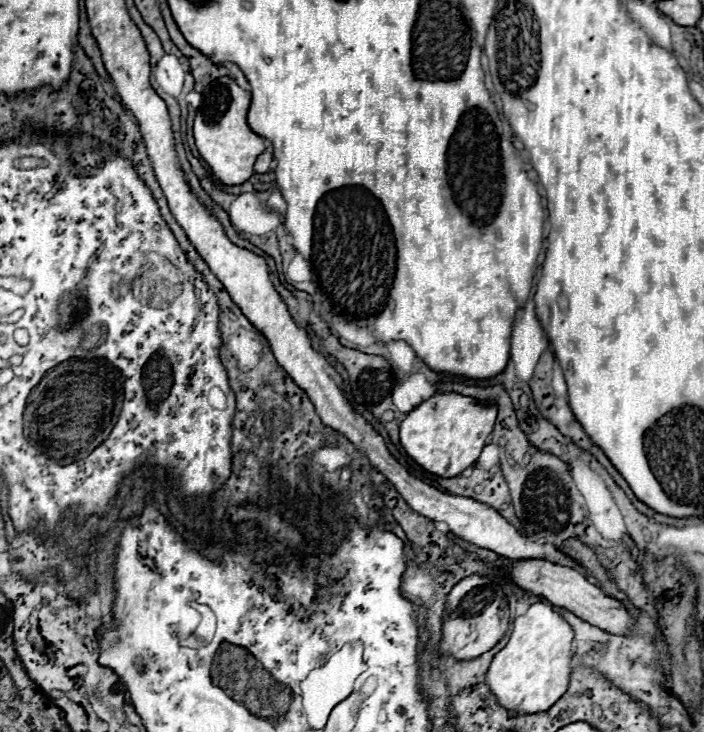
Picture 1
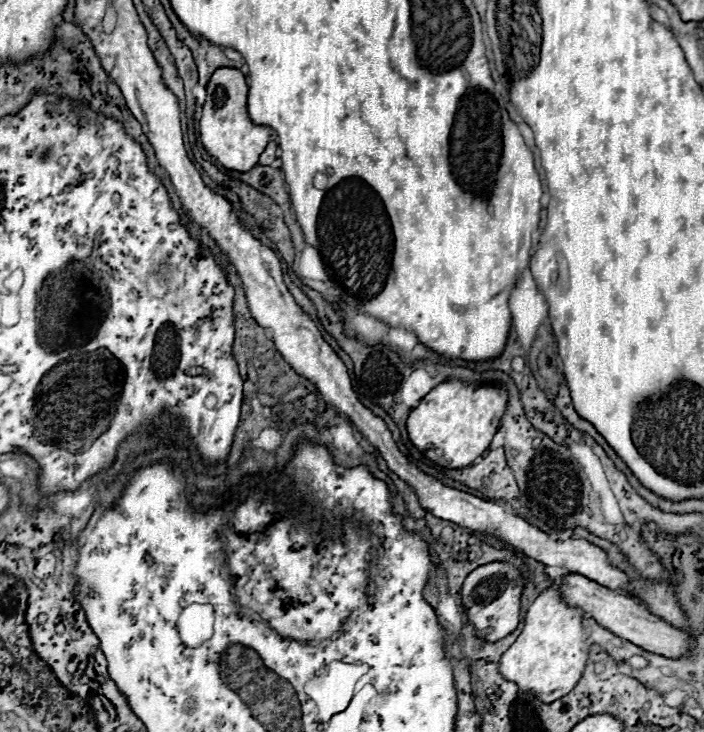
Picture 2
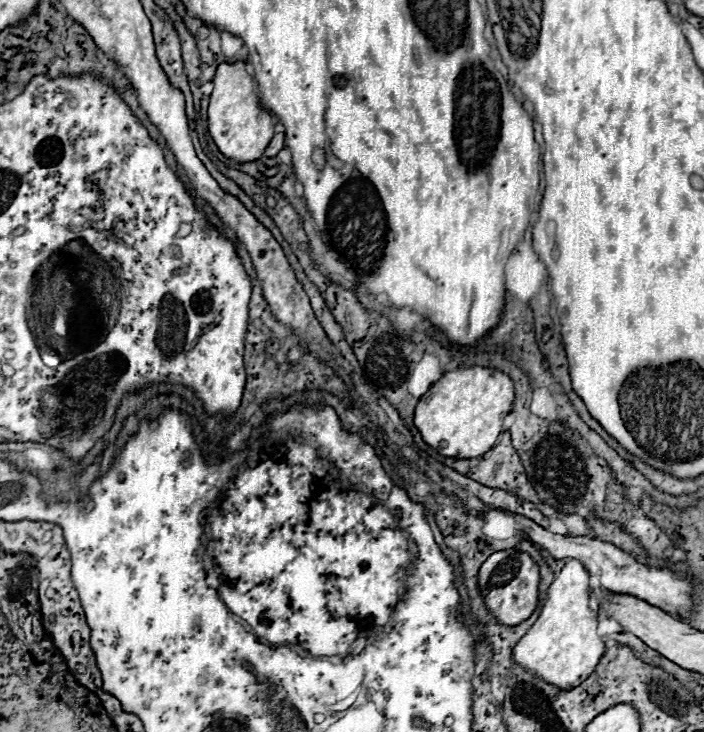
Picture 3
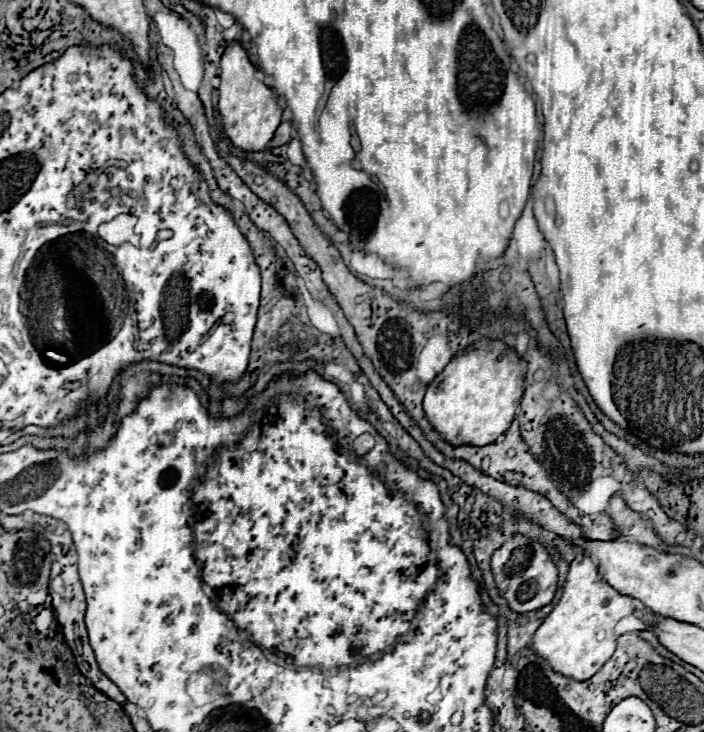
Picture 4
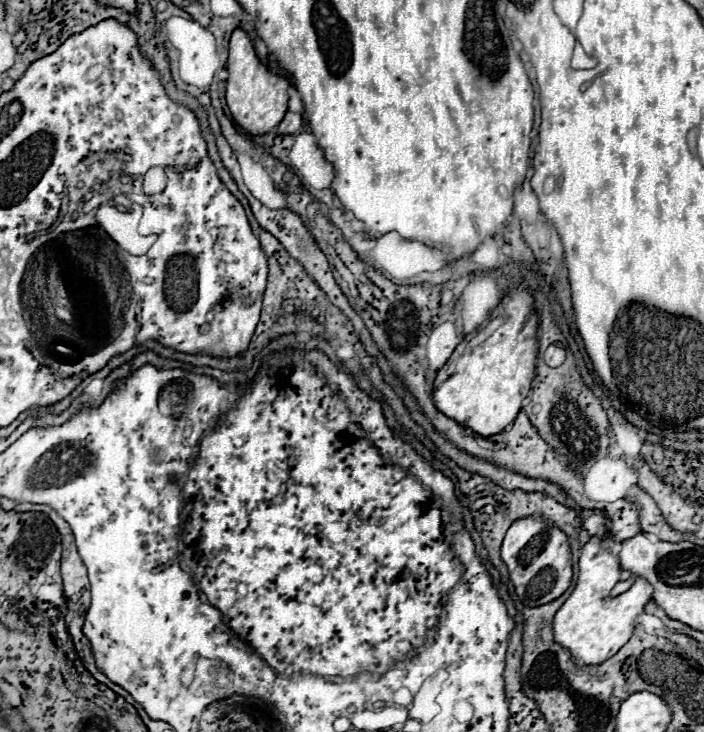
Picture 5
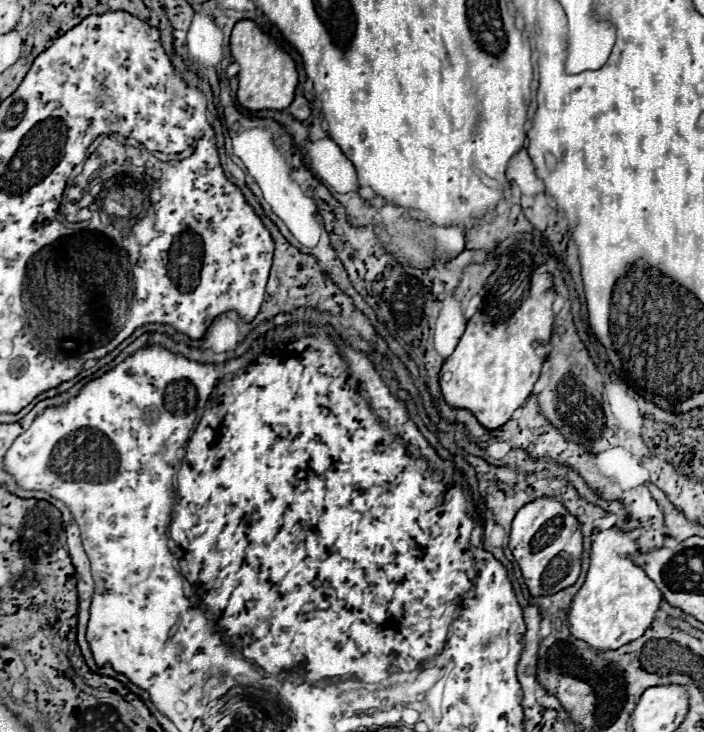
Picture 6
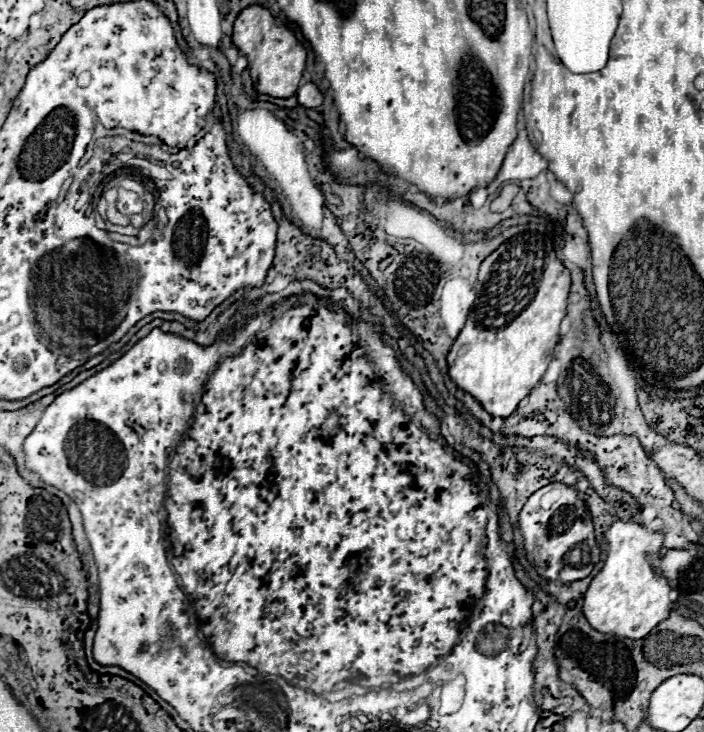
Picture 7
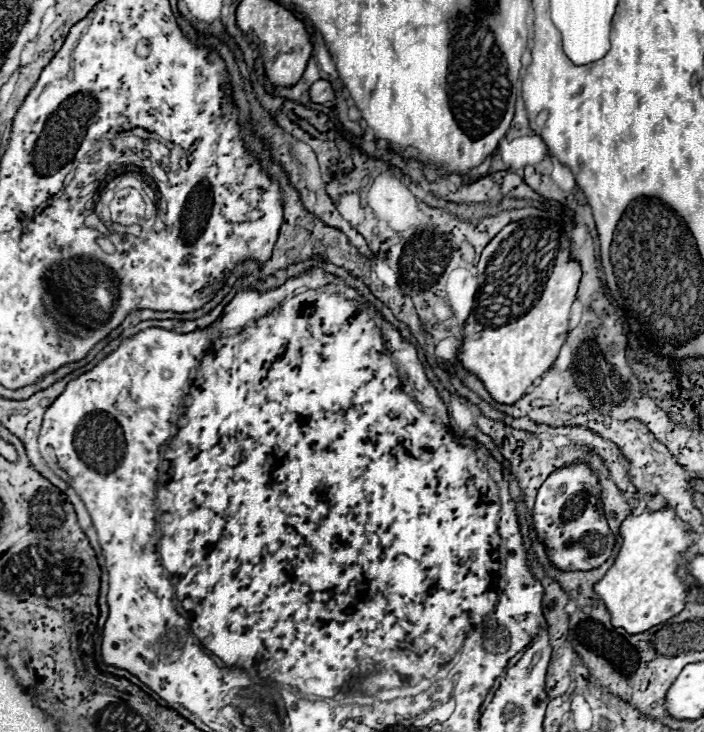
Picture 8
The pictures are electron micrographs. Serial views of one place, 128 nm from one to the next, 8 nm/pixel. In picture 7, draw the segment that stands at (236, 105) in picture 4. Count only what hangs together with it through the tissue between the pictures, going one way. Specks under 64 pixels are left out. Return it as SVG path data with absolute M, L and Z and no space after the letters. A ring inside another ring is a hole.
M244 8L234 22L232 42L248 58L250 76L258 94L266 94L272 98L290 98L296 94L306 64L306 48L296 40L292 30L288 30L286 26L276 26L274 18L266 8Z

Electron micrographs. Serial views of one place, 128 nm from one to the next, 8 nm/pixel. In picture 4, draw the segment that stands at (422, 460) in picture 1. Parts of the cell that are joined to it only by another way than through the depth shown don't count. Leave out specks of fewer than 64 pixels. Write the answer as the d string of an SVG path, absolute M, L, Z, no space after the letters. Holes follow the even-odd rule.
M494 342L496 350L466 350L438 374L424 394L422 410L430 426L454 448L460 444L488 446L502 436L514 418L516 406L524 392L524 376L516 360L502 352L504 342Z

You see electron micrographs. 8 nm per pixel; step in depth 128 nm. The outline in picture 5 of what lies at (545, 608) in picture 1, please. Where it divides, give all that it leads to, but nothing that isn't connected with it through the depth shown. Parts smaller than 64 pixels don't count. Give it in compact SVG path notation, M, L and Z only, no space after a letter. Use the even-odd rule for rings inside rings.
M594 538L594 542L588 542L582 548L582 554L578 558L576 588L560 606L552 622L554 642L566 648L574 662L580 666L596 666L614 656L618 648L630 640L634 632L634 618L644 612L644 606L652 598L652 588L646 584L646 580L636 580L628 592L622 592L616 598L608 598L614 584L618 580L630 578L630 572L622 572L618 558L608 548L598 548L596 542L600 542L600 538Z

